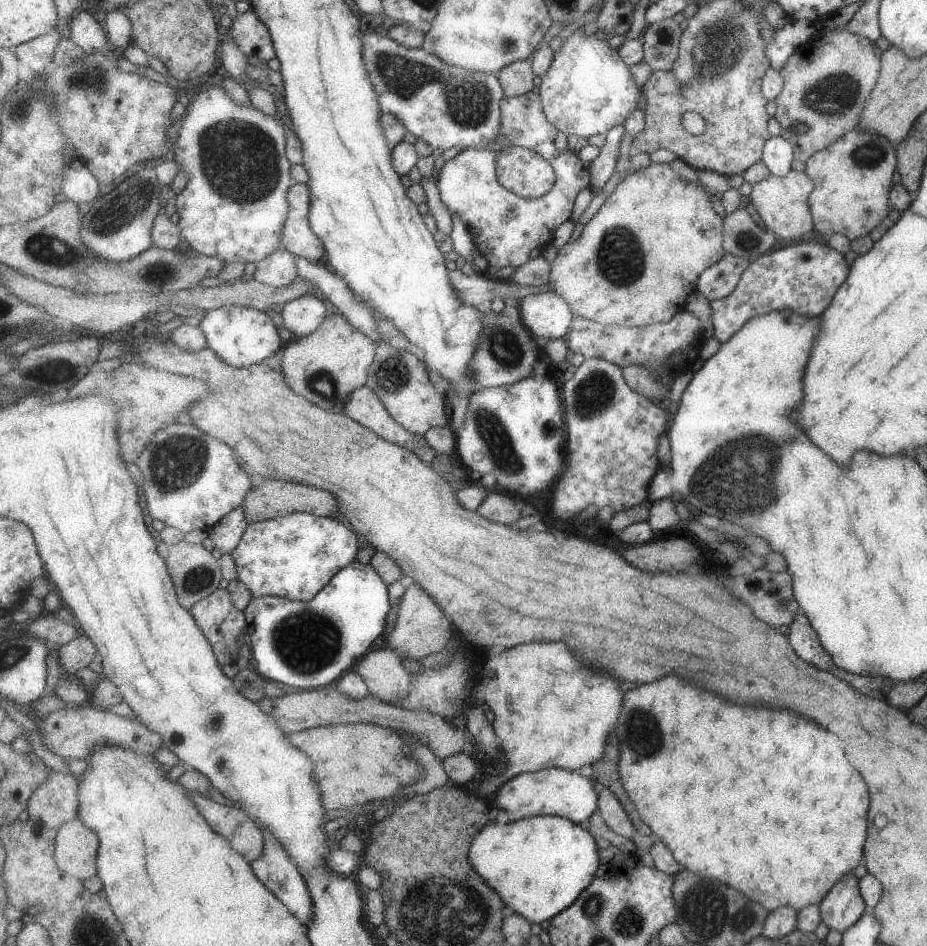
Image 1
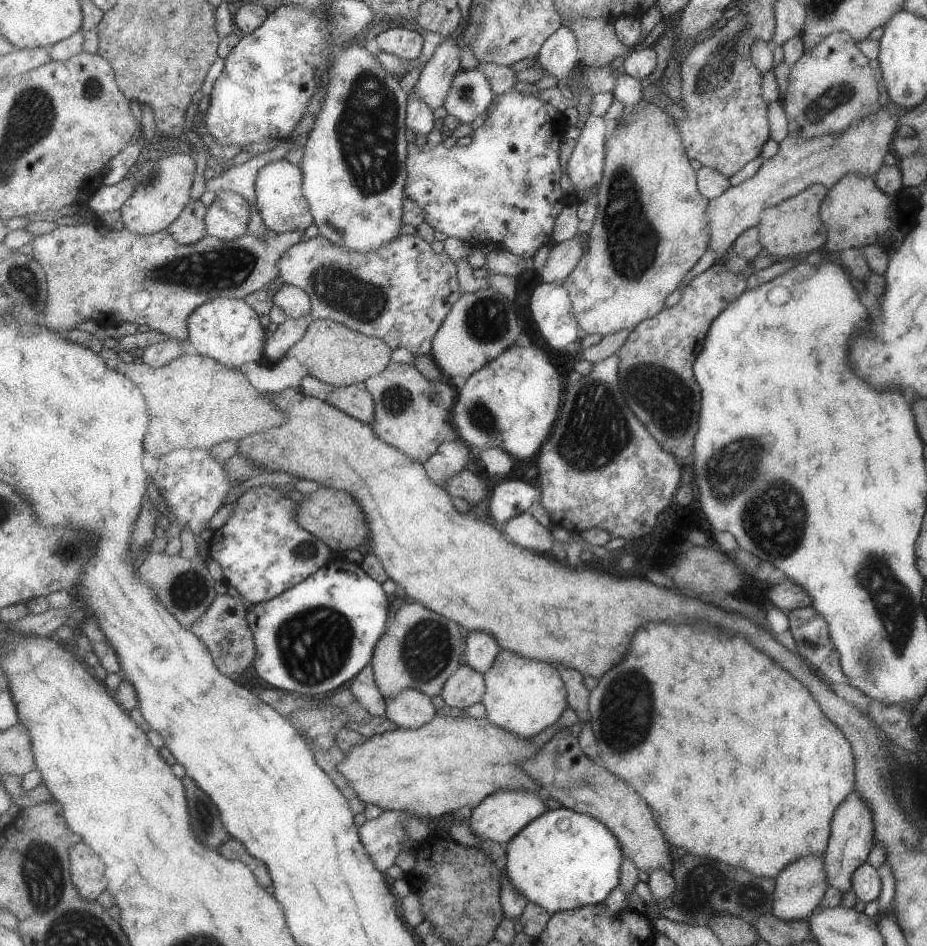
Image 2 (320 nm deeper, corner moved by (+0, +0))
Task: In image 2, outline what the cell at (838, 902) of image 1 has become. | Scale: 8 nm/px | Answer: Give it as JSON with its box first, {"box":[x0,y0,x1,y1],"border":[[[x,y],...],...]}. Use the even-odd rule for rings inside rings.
{"box":[822,790,875,893],"border":[[[853,790],[853,796],[837,808],[837,816],[831,820],[831,832],[827,848],[822,856],[824,861],[824,873],[827,876],[828,884],[837,888],[843,893],[852,886],[851,876],[861,863],[866,862],[868,852],[875,841],[875,825],[871,822],[871,812],[861,802],[857,792]]]}

